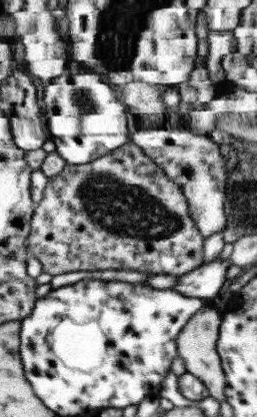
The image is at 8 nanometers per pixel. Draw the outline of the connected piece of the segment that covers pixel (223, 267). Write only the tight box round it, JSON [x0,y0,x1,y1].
[174,258,233,303]

